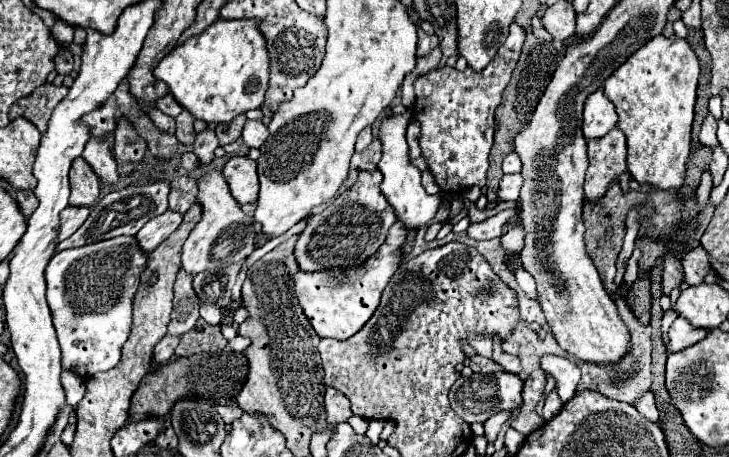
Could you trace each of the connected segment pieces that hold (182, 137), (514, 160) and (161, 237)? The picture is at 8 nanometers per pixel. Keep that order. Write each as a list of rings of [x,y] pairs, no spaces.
[[[182,111],[174,121],[176,121],[176,137],[178,137],[178,141],[180,141],[182,145],[192,145],[194,139],[196,139],[196,133],[194,133],[194,129],[192,129],[194,117],[192,117],[190,113]]]
[[[516,151],[508,153],[508,155],[504,157],[502,171],[504,171],[504,173],[520,173],[520,169],[522,169],[522,161],[520,161],[518,153],[516,153]]]
[[[166,211],[154,219],[150,219],[138,233],[136,241],[144,253],[152,253],[162,241],[166,241],[182,223],[182,215],[174,211]]]

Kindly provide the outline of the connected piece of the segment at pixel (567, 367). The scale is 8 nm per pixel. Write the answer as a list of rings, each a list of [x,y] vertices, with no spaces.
[[[544,355],[540,359],[540,367],[554,375],[562,401],[564,403],[570,401],[574,397],[578,381],[580,381],[580,369],[576,367],[576,363],[566,357],[558,357],[558,355]]]

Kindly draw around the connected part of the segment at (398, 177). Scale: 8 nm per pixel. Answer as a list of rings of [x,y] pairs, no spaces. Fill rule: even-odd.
[[[402,113],[402,115],[388,115],[382,119],[380,123],[380,133],[378,139],[382,143],[382,159],[378,161],[378,169],[384,175],[382,181],[382,193],[388,199],[388,203],[394,207],[396,217],[406,223],[408,229],[420,229],[424,225],[428,225],[440,205],[440,195],[428,195],[420,183],[420,171],[418,167],[414,167],[410,163],[408,157],[408,145],[406,145],[406,127],[412,121],[410,113]]]

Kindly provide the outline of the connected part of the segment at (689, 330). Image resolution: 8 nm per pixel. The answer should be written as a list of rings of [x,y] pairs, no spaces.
[[[676,317],[676,321],[670,327],[670,351],[682,351],[688,345],[698,343],[706,335],[708,331],[690,325],[690,321],[684,317]]]

